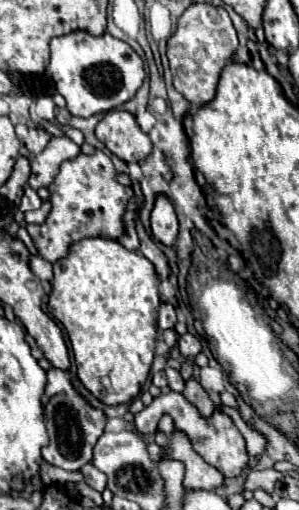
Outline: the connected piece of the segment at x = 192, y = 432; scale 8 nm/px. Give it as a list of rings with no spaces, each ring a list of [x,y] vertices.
[[[169,392],[169,394],[161,394],[157,396],[143,412],[135,414],[135,426],[141,434],[155,434],[155,428],[159,424],[159,420],[169,414],[175,422],[175,430],[183,432],[191,444],[193,450],[213,468],[217,468],[223,476],[227,478],[237,478],[243,474],[243,470],[249,466],[249,456],[245,450],[245,440],[243,434],[237,430],[237,426],[233,424],[231,416],[227,416],[221,408],[215,408],[215,412],[211,416],[201,416],[199,410],[179,392]]]

